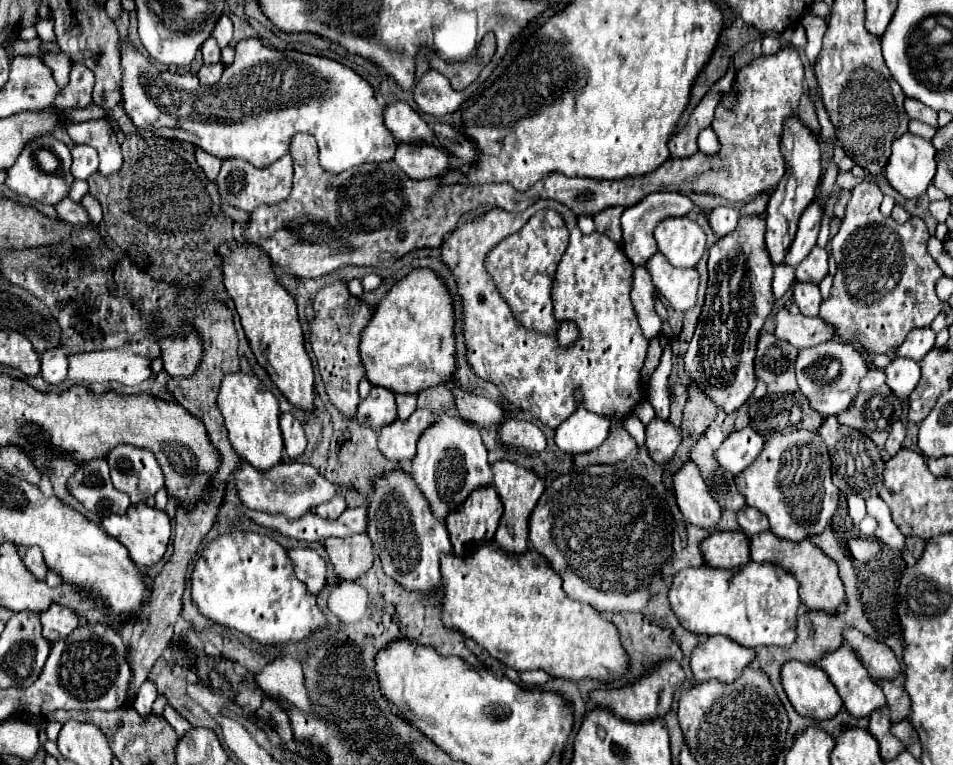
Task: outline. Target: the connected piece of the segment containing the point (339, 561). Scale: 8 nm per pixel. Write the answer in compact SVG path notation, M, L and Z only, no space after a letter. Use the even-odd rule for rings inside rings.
M366 534L350 538L326 538L324 542L334 572L342 580L358 580L364 576L374 562L374 548Z

